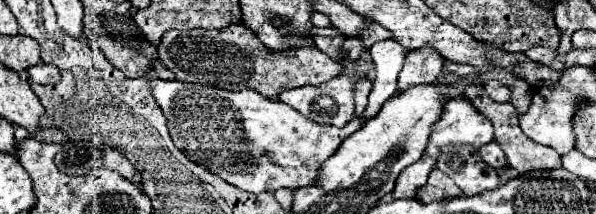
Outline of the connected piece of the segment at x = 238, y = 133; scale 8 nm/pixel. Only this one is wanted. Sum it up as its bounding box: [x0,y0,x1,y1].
[149,40,407,192]

